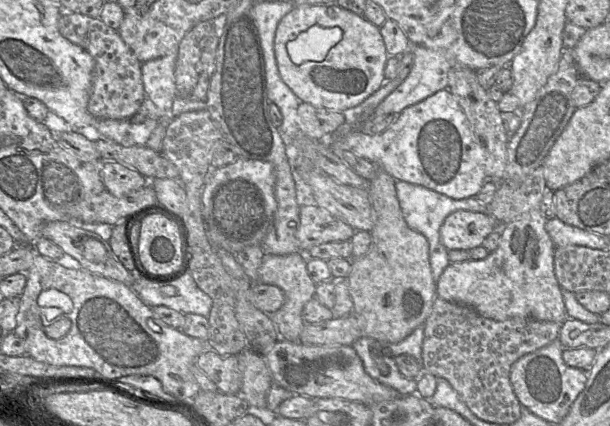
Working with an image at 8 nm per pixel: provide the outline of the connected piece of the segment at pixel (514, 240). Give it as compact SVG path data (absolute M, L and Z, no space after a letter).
M533 209L514 221L500 225L500 241L496 250L482 260L450 263L436 282L436 294L446 301L468 306L481 316L495 321L510 318L531 318L563 323L567 318L563 294L554 273L555 246L545 229L546 219Z

